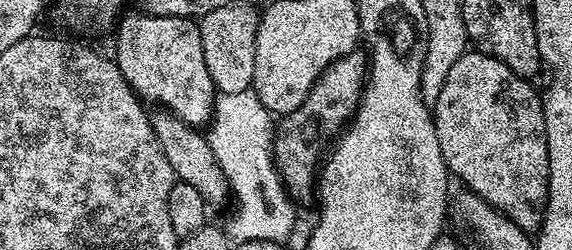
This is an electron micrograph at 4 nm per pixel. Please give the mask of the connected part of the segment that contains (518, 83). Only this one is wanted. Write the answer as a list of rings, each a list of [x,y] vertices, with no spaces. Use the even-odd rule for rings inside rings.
[[[467,50],[451,66],[437,100],[431,104],[431,111],[435,122],[435,130],[439,134],[439,150],[443,150],[445,165],[448,166],[450,173],[456,179],[458,176],[465,183],[462,185],[468,191],[474,192],[495,210],[499,210],[507,218],[511,218],[511,222],[515,222],[515,226],[519,226],[524,232],[533,234],[540,229],[545,220],[545,211],[549,201],[549,151],[547,150],[547,130],[545,129],[545,106],[539,92],[536,92],[529,84],[532,83],[526,77],[515,74],[510,68],[503,66],[503,62],[499,62],[494,56],[489,56],[485,52]]]

